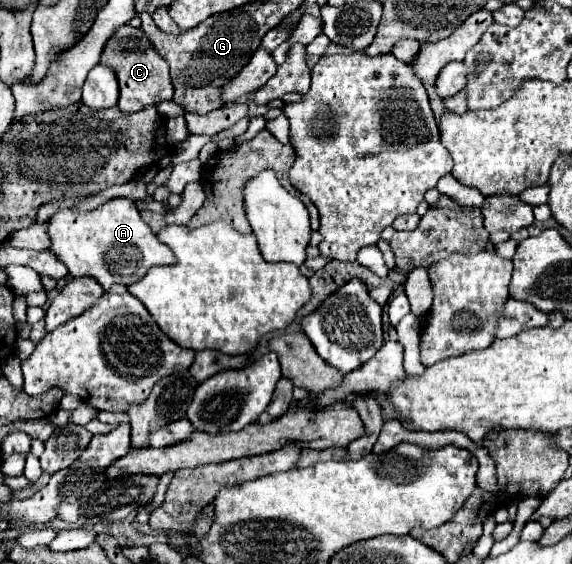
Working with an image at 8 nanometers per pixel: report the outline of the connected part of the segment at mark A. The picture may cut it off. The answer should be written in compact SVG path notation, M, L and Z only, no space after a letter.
M112 198L88 212L60 208L48 220L48 236L48 250L66 264L72 276L92 276L104 290L112 284L134 284L150 266L174 262L172 250L144 224L130 198Z

